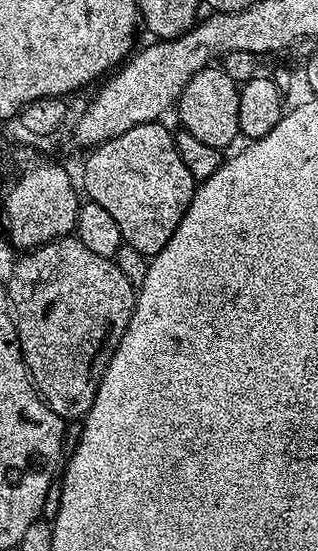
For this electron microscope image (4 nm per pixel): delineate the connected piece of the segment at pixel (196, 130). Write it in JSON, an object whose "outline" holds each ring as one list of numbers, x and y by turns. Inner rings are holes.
{"outline":[[221,66,205,67,188,85,184,85,182,96,176,104,176,112,181,130,192,133,196,141,204,141,204,145,212,145,219,149,233,148,234,138,239,138,240,132,240,87,228,77]]}

